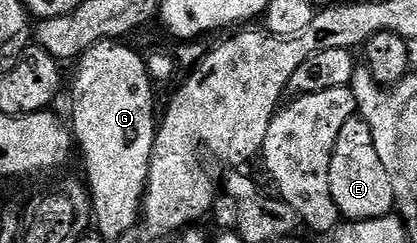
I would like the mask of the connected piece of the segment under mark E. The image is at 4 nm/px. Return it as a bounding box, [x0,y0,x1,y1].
[331,116,395,222]

